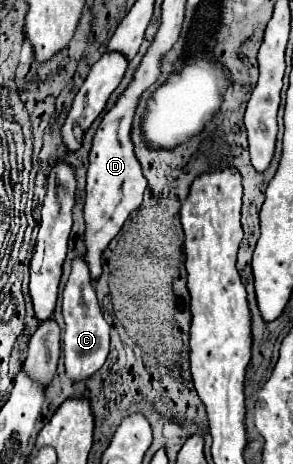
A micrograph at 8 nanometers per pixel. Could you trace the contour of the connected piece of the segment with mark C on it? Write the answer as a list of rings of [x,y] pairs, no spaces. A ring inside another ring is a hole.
[[[78,255],[72,259],[72,273],[64,287],[62,297],[64,297],[62,315],[66,321],[66,331],[62,335],[66,373],[72,381],[80,381],[90,377],[104,365],[108,357],[108,341],[110,341],[110,325],[102,317],[96,291],[94,291],[94,281],[88,269],[88,263],[84,261],[84,255]]]

